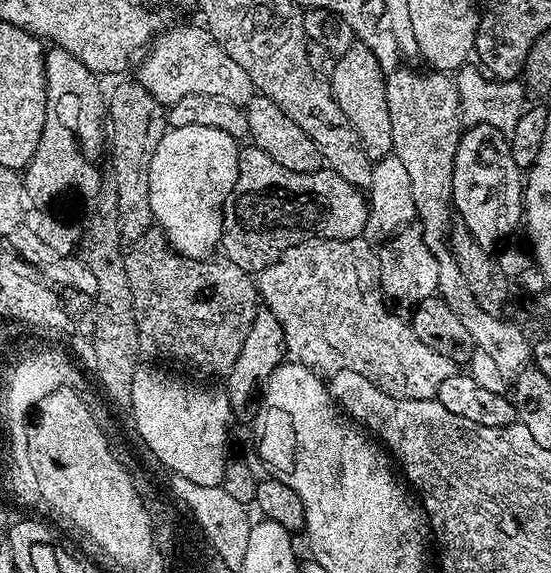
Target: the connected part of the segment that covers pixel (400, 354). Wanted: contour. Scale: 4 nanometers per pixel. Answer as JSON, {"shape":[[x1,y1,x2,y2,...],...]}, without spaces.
{"shape":[[366,237,319,239,296,245,275,263,257,272,256,282,265,310,271,311,276,321,280,321,280,329,284,329,289,358,312,371,333,373,352,369,352,373,368,377,381,391,397,399,433,399,440,385,456,374,455,363,424,345,405,318,389,311,391,308,380,290,380,255]]}

